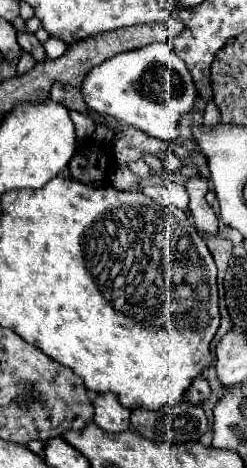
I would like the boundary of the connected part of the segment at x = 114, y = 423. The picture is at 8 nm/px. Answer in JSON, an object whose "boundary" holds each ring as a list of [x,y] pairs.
{"boundary":[[[114,393],[96,395],[96,399],[92,399],[92,407],[94,407],[94,423],[100,429],[108,433],[120,433],[130,429],[130,409],[122,407]]]}

